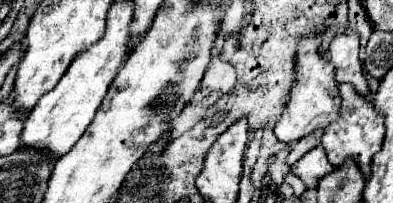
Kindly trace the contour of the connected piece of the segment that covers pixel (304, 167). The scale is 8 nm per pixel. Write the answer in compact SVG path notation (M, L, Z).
M323 145L311 149L305 157L299 159L297 165L293 165L293 173L295 173L303 183L307 183L307 187L317 187L317 183L319 183L325 175L329 175L333 169L335 169L335 167L329 163Z

